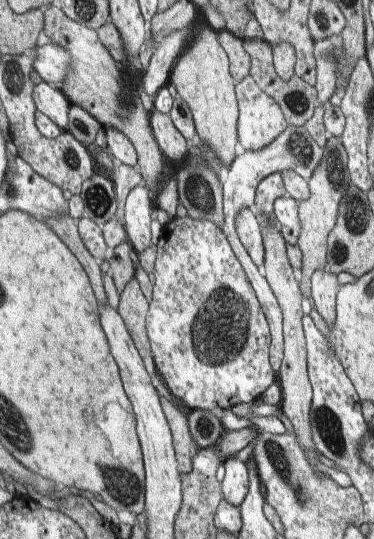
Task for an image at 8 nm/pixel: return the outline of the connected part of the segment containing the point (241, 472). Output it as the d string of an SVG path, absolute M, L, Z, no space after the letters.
M232 457L223 461L223 464L225 466L225 476L221 482L223 499L239 508L248 494L249 472L246 463Z

